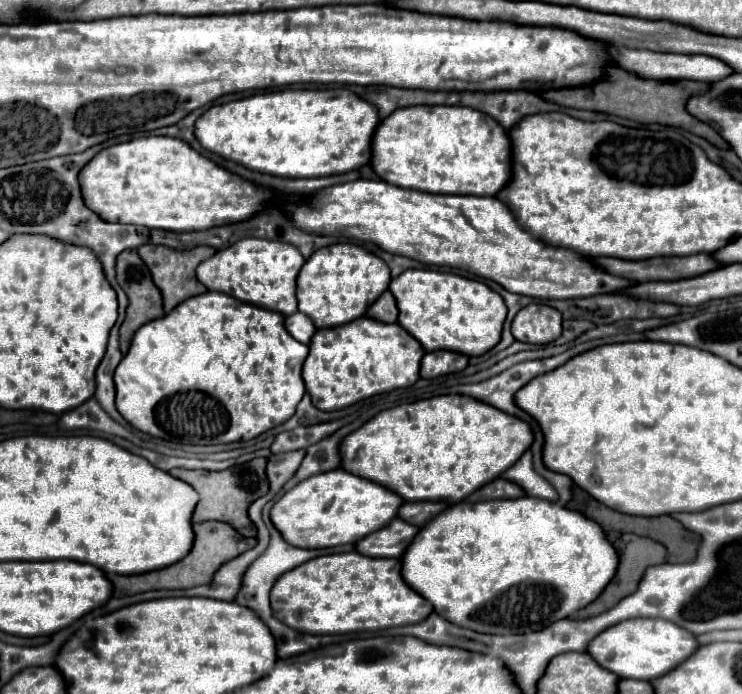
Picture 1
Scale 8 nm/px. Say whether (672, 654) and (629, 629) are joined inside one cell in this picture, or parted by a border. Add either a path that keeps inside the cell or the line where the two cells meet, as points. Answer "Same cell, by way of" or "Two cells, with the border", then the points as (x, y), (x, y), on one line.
Same cell, by way of (673, 650)

